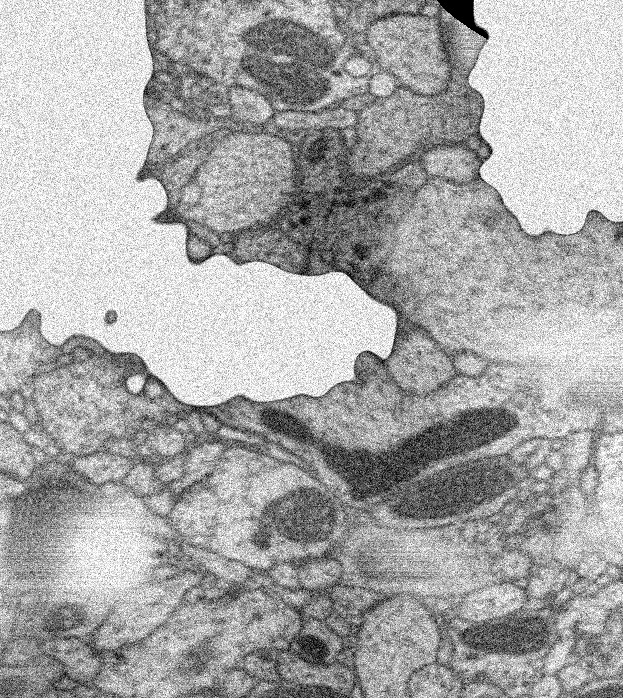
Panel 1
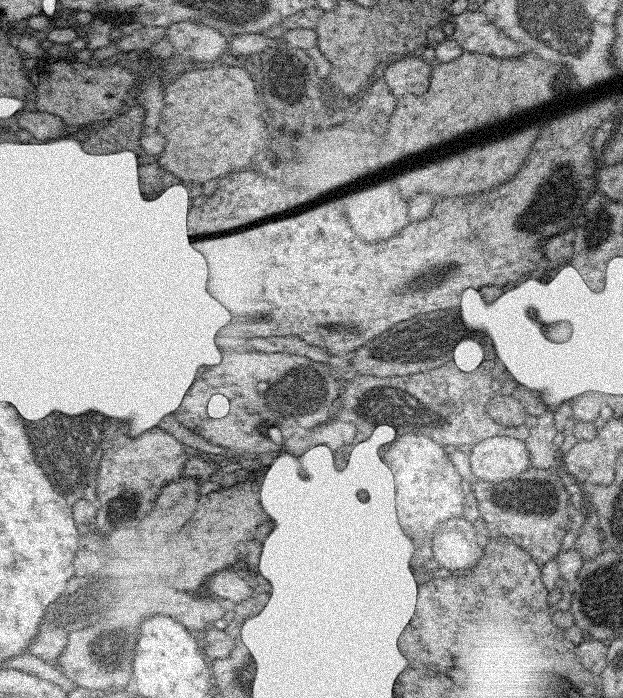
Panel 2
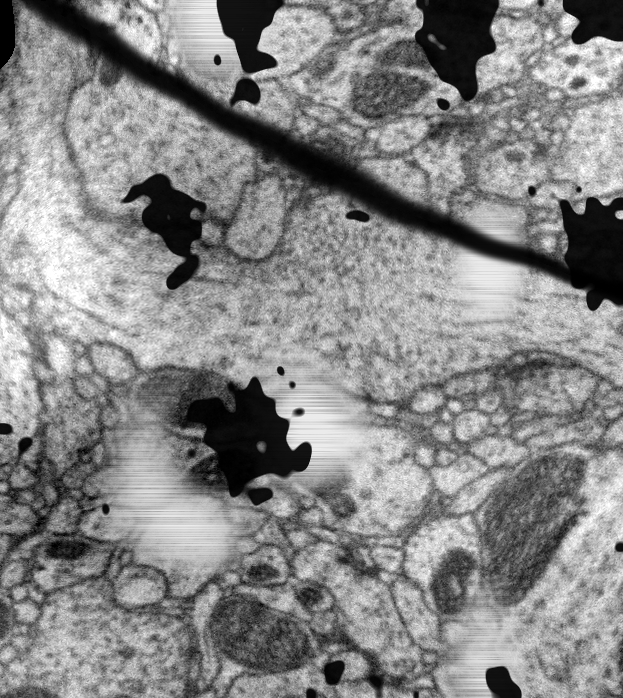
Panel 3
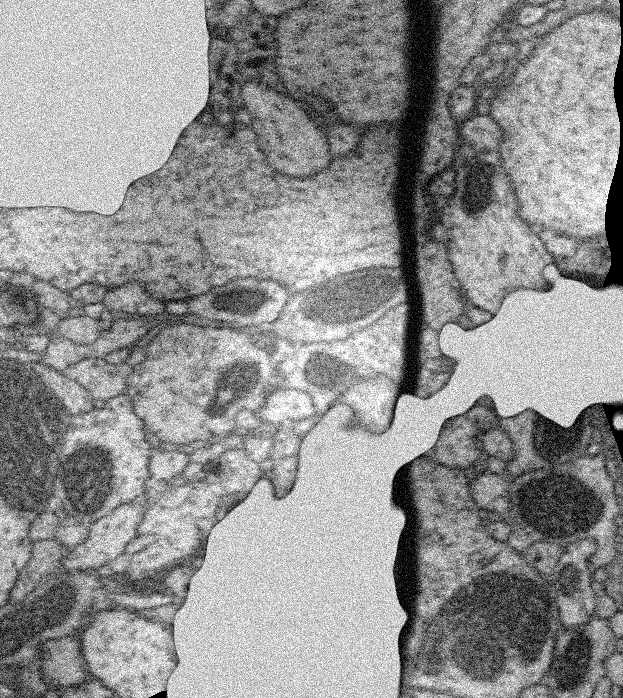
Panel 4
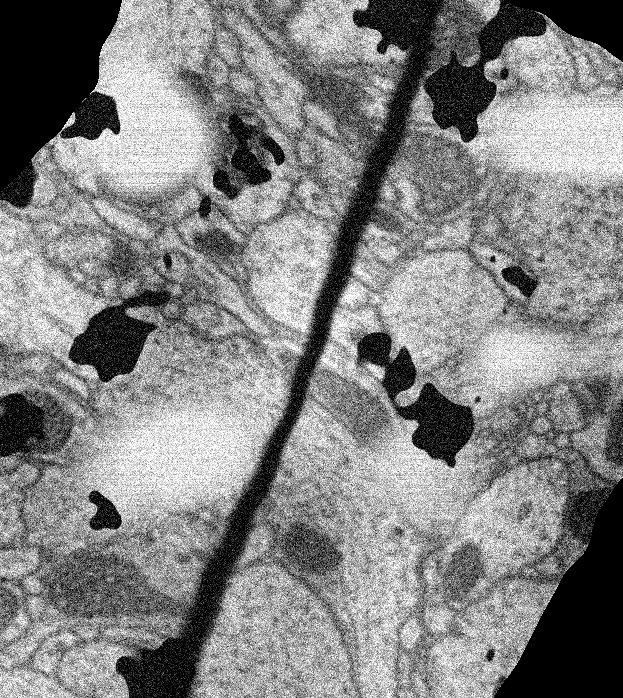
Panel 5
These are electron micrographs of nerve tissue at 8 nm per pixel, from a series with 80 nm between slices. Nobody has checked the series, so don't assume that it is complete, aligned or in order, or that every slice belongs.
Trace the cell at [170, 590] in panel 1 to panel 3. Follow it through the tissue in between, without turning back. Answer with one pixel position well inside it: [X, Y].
[423, 627]

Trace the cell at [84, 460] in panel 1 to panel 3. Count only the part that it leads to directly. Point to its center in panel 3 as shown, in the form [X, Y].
[499, 453]

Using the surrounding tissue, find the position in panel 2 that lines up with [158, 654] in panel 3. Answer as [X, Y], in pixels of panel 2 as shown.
[424, 619]

